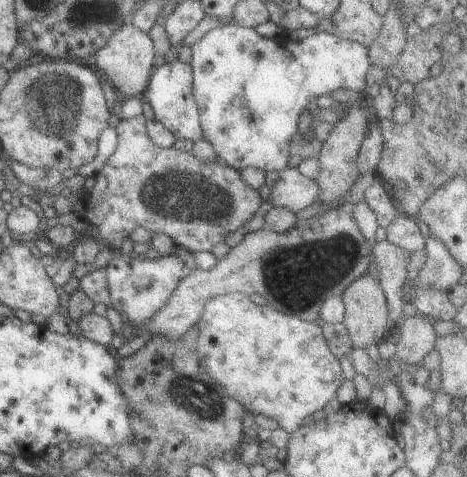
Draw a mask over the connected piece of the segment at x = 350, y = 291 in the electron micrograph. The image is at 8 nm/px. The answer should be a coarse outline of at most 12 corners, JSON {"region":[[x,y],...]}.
{"region":[[360,275],[341,292],[352,348],[392,334],[379,282]]}

